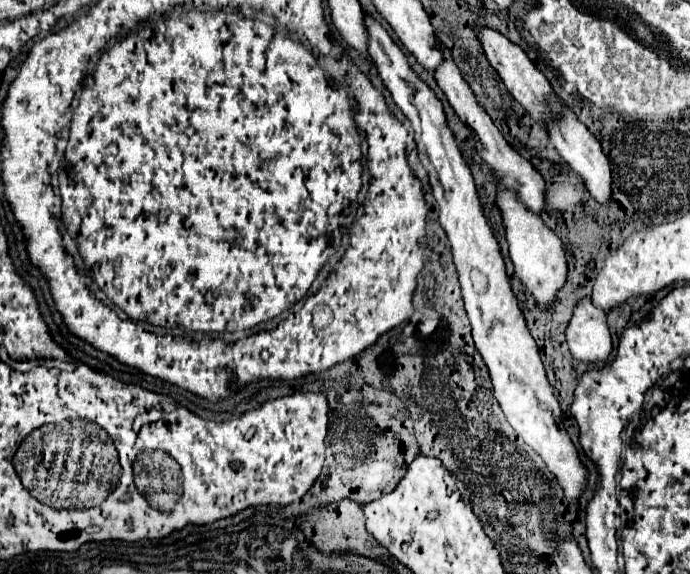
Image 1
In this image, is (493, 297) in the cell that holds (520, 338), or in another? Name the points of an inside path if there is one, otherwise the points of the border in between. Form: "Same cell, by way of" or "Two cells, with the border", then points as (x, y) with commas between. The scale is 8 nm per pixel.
Same cell, by way of (506, 319)

